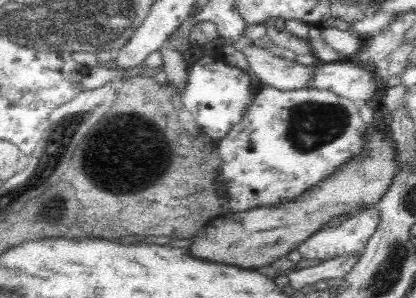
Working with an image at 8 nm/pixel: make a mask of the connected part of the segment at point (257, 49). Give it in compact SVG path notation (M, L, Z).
M255 43L248 46L241 45L239 49L248 60L252 73L264 86L292 91L306 88L312 81L312 69L316 64L313 67L298 65L294 60L275 57L270 49L262 48Z

